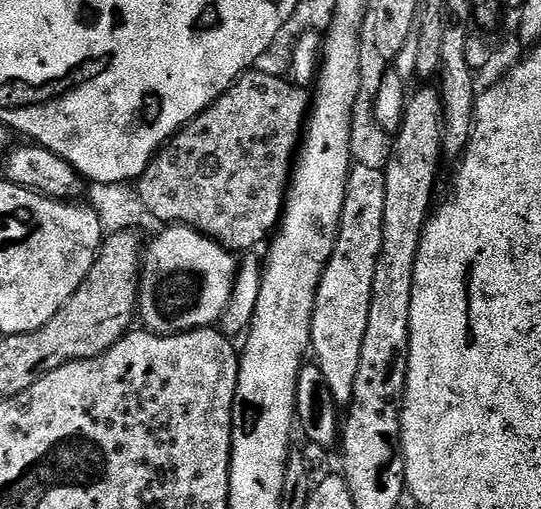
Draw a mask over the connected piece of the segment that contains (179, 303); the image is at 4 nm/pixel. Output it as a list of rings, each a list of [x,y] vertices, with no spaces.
[[[169,225],[162,229],[165,230],[143,249],[136,316],[141,316],[145,324],[142,326],[148,332],[161,337],[216,326],[224,318],[233,284],[237,282],[238,258],[190,225]]]

